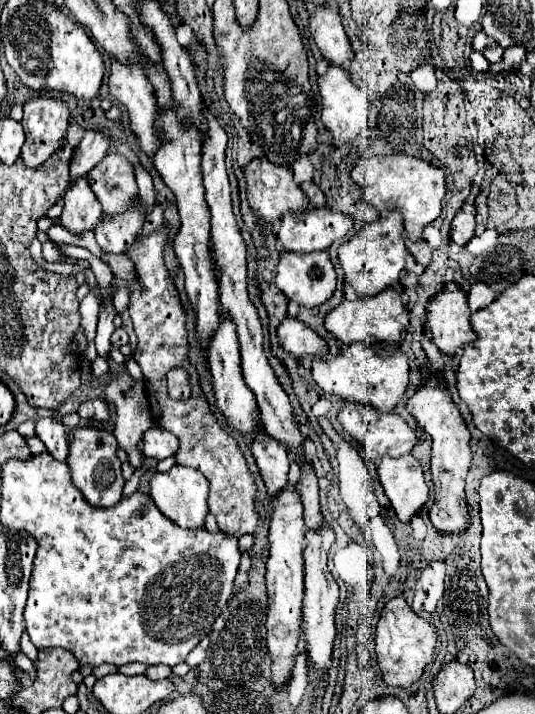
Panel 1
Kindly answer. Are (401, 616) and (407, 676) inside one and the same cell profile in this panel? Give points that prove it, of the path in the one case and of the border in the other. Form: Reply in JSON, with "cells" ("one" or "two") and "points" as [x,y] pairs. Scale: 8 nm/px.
{"cells":"one","points":[[409,645]]}

